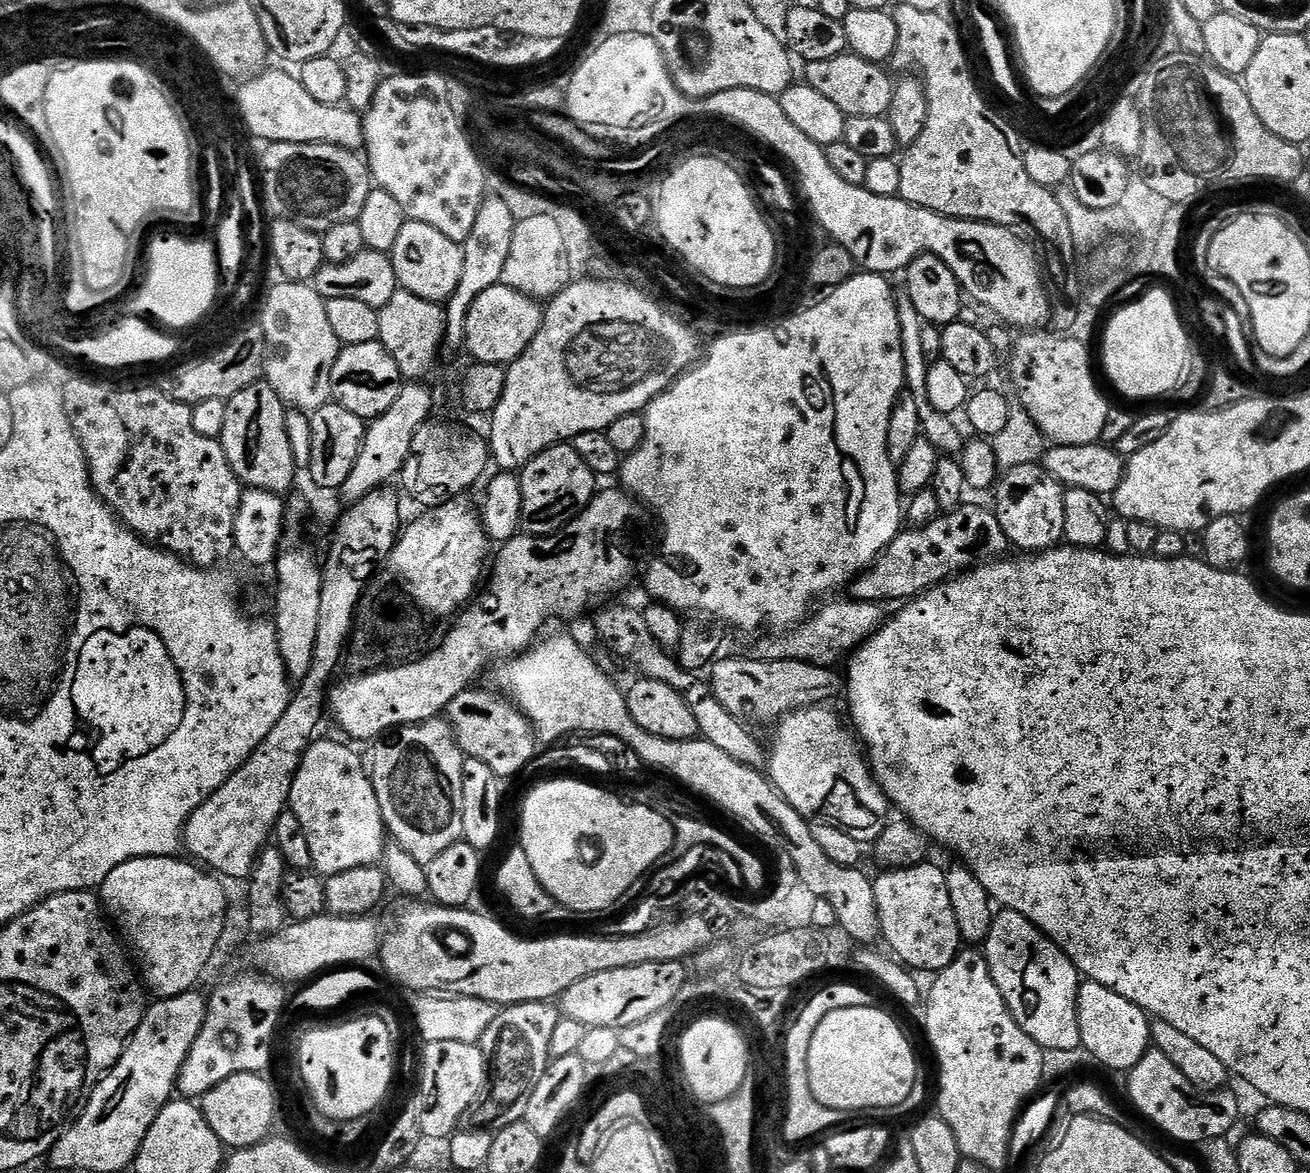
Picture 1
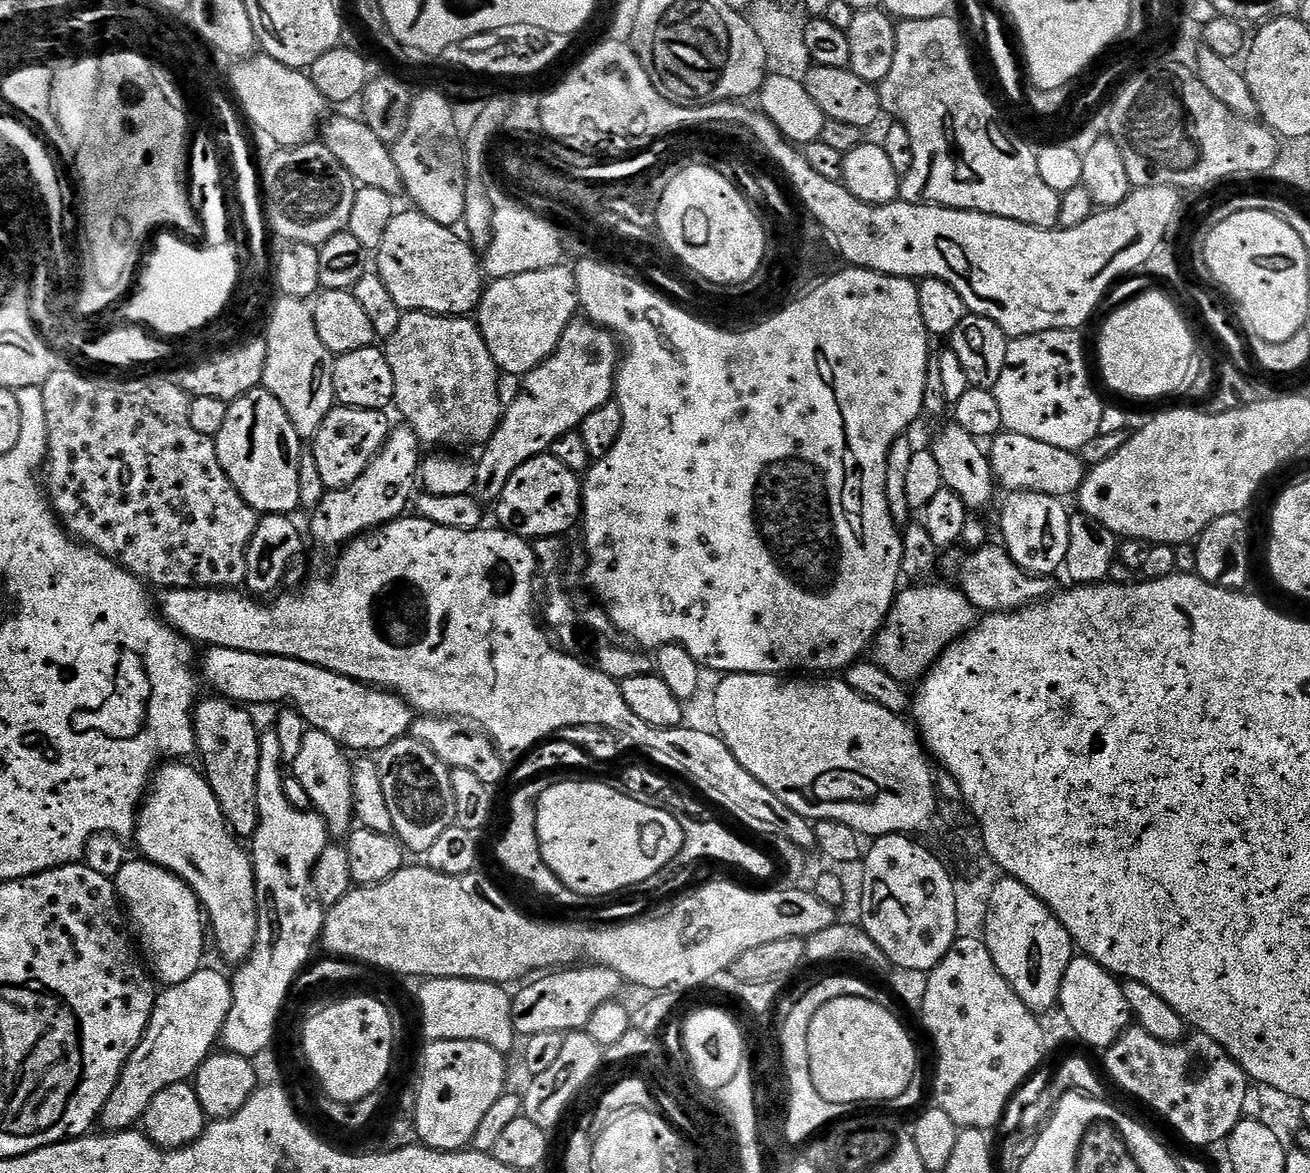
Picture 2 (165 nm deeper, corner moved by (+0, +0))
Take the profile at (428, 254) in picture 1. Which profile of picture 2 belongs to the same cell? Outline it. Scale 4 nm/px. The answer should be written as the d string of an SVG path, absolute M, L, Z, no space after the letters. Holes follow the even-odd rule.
M418 210L411 211L397 211L378 250L378 275L382 282L386 282L386 290L390 290L390 295L404 312L429 312L435 316L462 317L475 313L480 307L486 287L486 276L482 271L482 260L477 249L463 235L455 236L457 233L453 229L426 218Z

